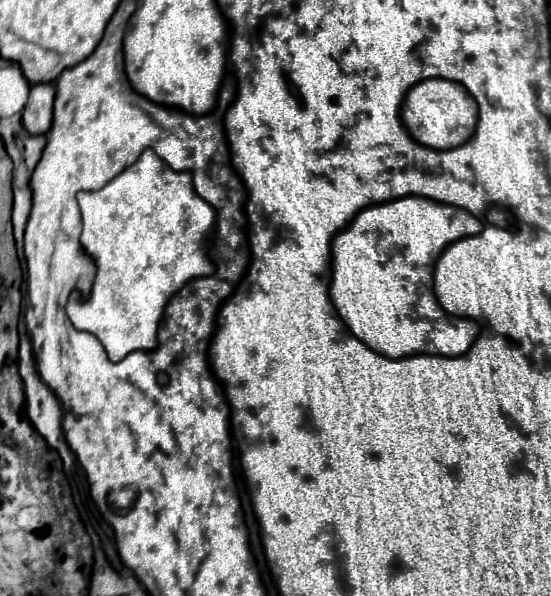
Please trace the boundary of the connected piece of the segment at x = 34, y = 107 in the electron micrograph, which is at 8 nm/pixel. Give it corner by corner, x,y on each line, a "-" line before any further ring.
34,84
30,98
24,106
22,118
30,134
48,134
54,120
54,98
56,88
52,84

